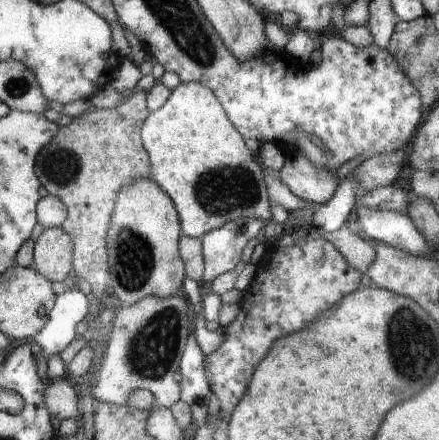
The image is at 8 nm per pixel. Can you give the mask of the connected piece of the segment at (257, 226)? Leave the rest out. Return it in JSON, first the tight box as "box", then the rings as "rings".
{"box":[201,218,266,285],"rings":[[[236,218],[218,230],[209,231],[201,237],[206,265],[203,281],[206,285],[219,275],[234,272],[242,259],[242,251],[250,239],[260,239],[266,222],[258,218]]]}

